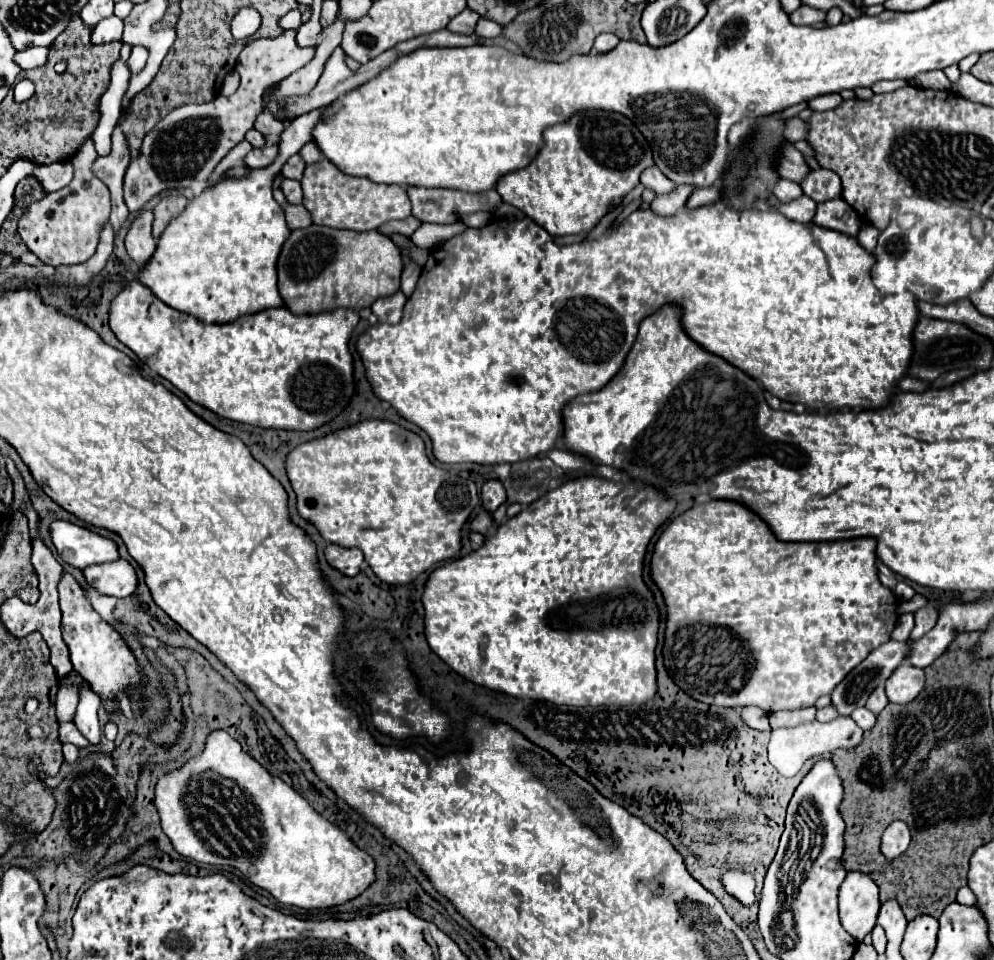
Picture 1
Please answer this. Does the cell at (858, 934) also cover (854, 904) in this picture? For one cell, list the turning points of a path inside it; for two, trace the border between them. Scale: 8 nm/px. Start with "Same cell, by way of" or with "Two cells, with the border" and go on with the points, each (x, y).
Same cell, by way of (855, 919)

